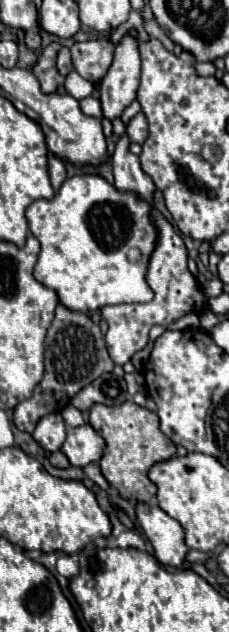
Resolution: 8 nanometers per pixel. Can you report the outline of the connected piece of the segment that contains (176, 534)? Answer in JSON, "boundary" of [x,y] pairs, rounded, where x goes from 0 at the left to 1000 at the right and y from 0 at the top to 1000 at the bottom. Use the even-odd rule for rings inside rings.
{"boundary":[[[603,796],[594,824],[611,828],[655,862],[672,866],[672,875],[699,891],[777,897],[812,884],[821,866],[803,859],[803,837],[769,821],[751,821],[699,802]]]}

